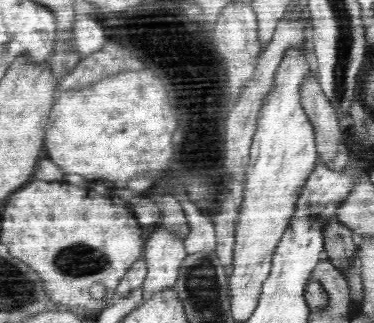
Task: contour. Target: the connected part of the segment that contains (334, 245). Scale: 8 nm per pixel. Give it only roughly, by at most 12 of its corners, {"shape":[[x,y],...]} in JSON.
{"shape":[[338,218],[323,229],[325,259],[344,272],[356,237]]}

